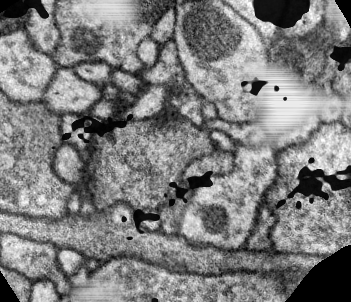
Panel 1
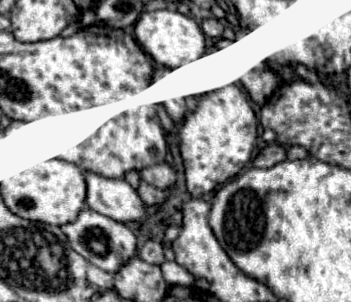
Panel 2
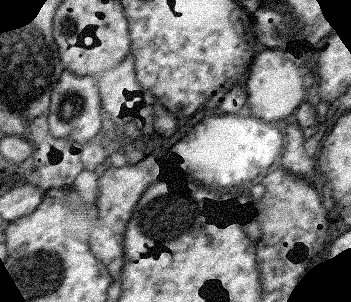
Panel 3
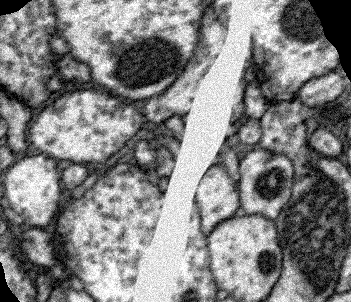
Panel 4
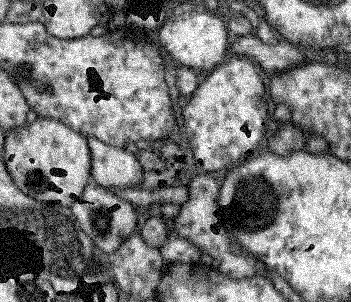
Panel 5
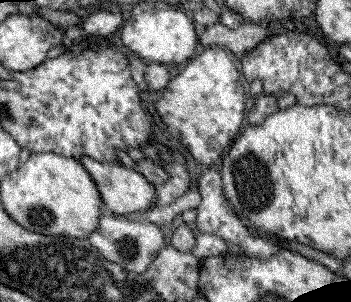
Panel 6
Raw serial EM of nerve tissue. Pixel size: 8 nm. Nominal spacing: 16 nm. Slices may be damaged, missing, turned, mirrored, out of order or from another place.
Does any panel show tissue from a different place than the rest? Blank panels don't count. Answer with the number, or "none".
1

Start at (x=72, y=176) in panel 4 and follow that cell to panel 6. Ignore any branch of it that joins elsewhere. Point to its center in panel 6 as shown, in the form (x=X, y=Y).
(x=156, y=75)

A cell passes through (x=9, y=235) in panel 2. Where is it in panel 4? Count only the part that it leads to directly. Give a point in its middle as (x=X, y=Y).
(x=315, y=228)

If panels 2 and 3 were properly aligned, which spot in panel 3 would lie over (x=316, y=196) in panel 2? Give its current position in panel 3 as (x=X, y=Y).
(x=220, y=273)

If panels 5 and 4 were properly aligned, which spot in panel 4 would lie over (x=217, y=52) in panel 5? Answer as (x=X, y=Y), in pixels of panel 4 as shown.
(x=34, y=163)

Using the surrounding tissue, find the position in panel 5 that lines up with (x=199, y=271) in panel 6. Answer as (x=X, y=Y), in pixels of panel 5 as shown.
(x=162, y=274)

